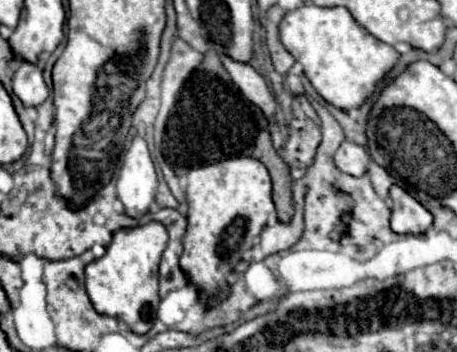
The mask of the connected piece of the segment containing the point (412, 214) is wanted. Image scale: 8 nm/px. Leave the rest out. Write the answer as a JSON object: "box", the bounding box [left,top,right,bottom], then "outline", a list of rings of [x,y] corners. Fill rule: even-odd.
{"box":[391,185,433,233],"outline":[[[393,185],[391,199],[393,199],[391,229],[395,233],[425,233],[433,225],[433,215],[405,189]]]}

